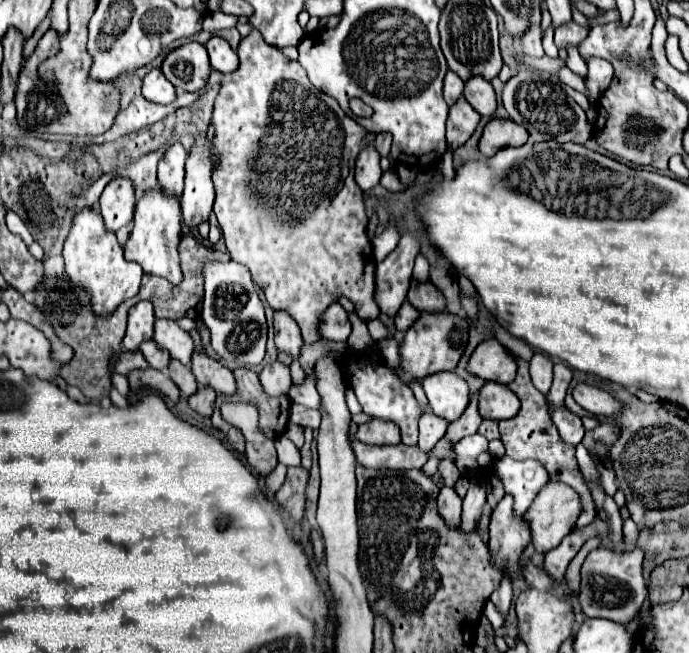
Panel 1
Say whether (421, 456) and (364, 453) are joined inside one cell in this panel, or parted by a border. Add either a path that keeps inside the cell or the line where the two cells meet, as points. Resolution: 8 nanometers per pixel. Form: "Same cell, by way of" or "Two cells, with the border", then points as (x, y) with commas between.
Same cell, by way of (397, 457)

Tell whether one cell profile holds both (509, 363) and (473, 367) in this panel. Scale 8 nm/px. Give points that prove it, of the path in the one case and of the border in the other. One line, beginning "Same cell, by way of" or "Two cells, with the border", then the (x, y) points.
Same cell, by way of (496, 370)

